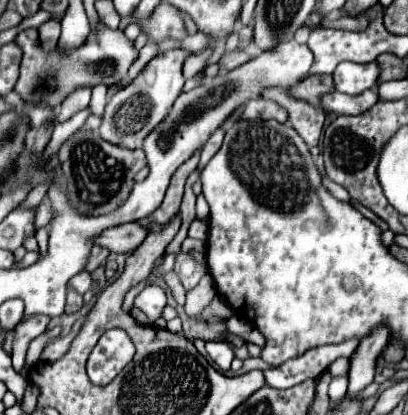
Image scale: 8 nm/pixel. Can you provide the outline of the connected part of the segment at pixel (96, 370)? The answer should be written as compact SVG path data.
M123 329L107 331L95 345L86 363L89 379L95 385L107 385L133 359L135 347Z

